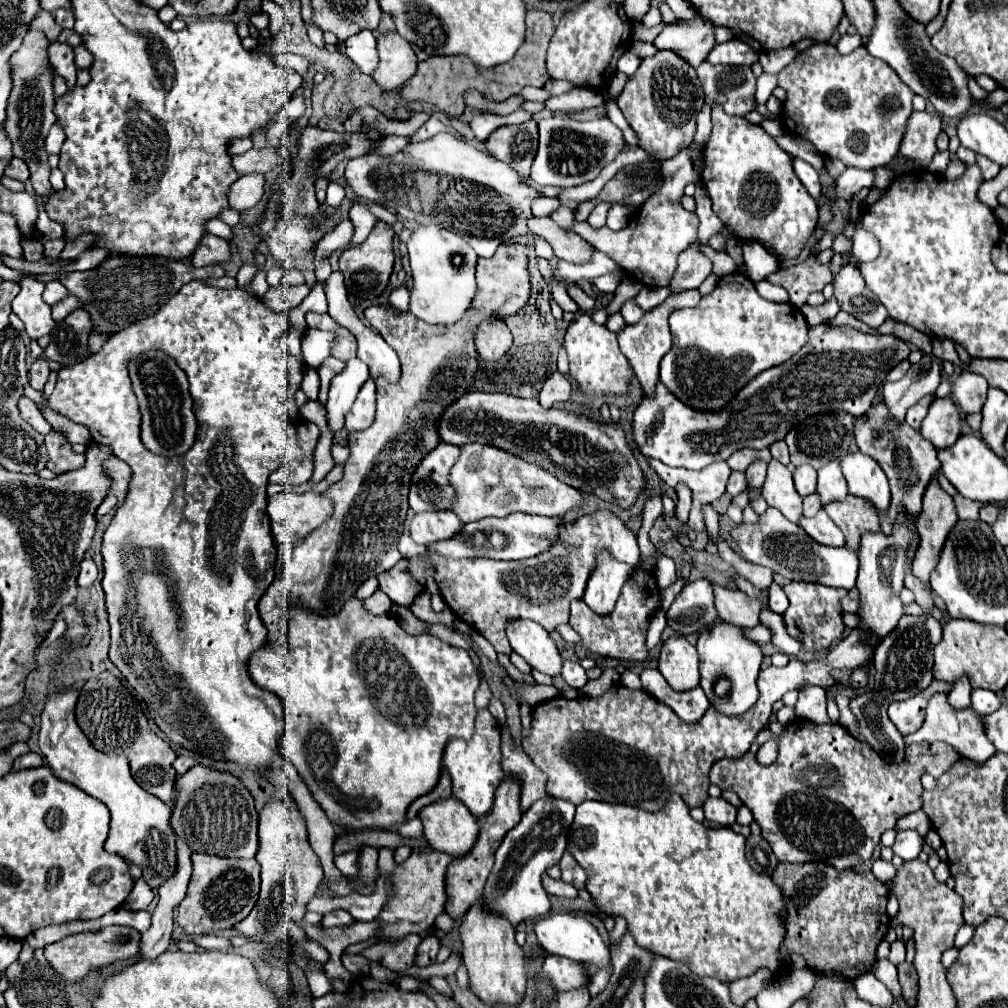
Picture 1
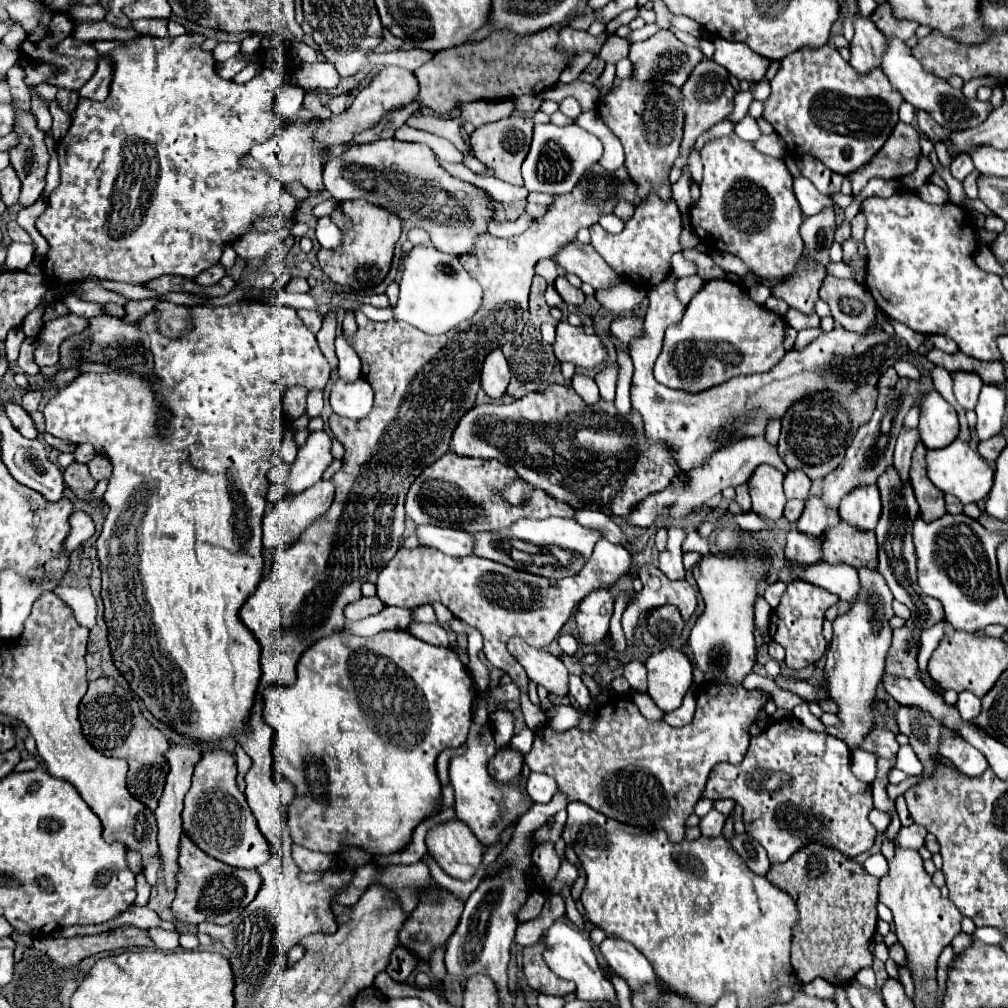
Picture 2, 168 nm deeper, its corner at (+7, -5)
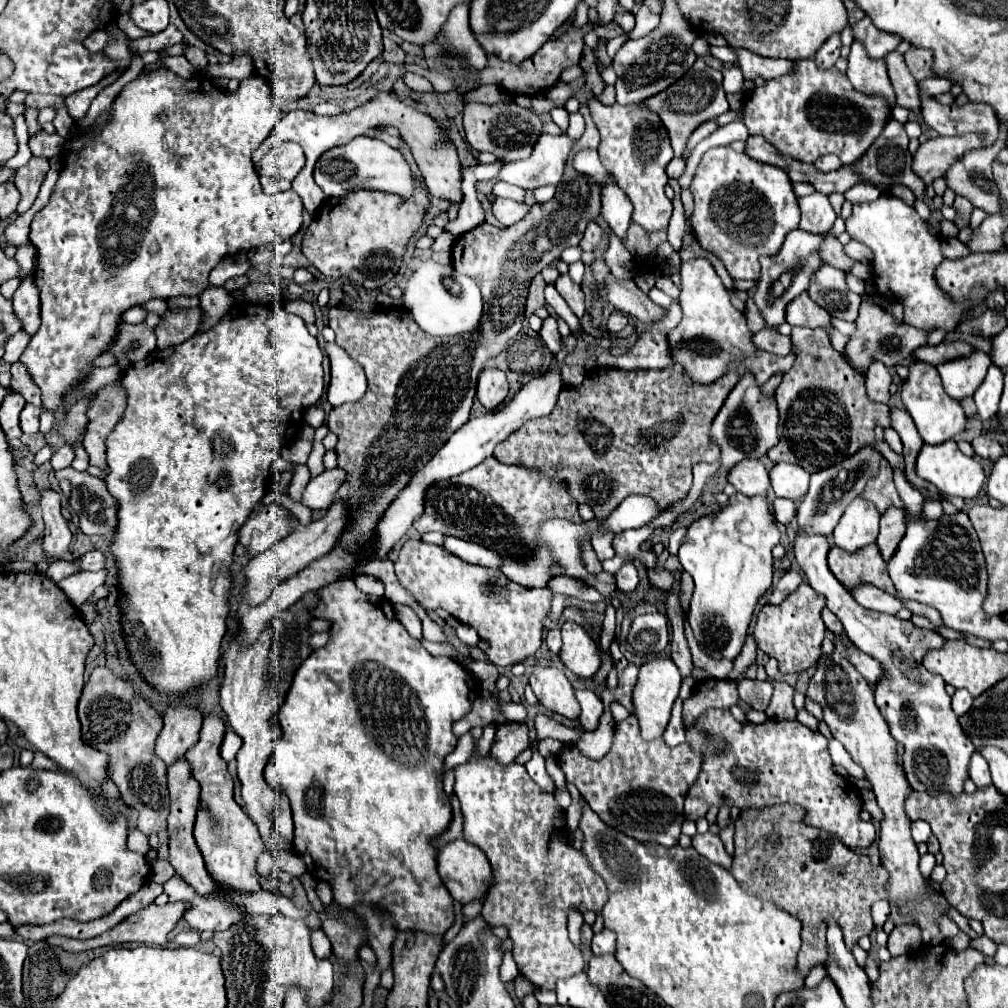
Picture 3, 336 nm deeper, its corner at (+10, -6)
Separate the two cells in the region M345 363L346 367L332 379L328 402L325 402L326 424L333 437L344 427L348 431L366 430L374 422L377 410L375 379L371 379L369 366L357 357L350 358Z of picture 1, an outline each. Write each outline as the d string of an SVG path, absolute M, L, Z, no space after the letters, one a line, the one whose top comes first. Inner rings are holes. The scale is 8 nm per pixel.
M350 358L345 363L346 367L332 379L325 402L326 424L333 437L345 427L346 414L356 401L360 387L371 379L369 366L360 358Z
M368 379L360 387L356 401L346 414L345 428L348 431L366 430L374 422L377 410L375 379Z

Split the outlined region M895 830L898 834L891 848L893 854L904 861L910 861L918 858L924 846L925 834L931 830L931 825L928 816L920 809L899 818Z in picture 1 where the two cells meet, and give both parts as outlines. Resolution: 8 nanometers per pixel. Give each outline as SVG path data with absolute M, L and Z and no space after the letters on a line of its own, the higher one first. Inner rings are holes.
M920 809L899 818L895 830L901 831L908 829L917 830L921 836L925 837L925 834L931 830L931 825L924 811Z
M901 830L897 831L895 842L892 846L894 855L898 855L904 861L910 861L918 858L923 846L924 837L917 830Z

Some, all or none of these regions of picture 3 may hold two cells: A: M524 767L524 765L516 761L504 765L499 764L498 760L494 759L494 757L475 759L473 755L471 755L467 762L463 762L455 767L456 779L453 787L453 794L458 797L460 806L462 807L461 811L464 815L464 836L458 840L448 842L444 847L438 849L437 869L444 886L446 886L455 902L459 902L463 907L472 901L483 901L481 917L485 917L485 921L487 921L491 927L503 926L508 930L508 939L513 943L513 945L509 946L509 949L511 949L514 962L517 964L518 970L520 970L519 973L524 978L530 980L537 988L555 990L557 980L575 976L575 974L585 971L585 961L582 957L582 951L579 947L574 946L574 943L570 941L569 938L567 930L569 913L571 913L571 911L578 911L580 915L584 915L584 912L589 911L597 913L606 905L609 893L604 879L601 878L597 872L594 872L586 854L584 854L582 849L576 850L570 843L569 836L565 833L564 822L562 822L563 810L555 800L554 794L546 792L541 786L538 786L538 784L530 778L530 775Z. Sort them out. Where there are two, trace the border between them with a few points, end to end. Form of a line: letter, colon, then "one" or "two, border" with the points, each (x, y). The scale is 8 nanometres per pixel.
A: two, border (463, 839), (473, 843), (490, 864), (493, 882), (484, 900)

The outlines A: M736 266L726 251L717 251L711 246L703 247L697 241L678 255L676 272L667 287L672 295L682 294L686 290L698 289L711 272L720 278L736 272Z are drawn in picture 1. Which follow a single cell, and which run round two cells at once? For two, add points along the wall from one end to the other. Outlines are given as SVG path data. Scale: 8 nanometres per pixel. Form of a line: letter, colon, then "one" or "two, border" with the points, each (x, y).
A: two, border (700, 244), (697, 248), (709, 259), (712, 271)

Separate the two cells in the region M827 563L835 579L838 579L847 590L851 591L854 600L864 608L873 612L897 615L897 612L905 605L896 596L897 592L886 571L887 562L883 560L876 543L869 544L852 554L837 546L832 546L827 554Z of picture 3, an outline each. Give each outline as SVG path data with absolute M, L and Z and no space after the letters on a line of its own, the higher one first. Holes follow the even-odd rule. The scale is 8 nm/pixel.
M876 543L869 544L869 546L857 550L852 554L841 550L837 546L832 546L827 554L827 563L835 579L838 579L849 591L854 590L858 585L870 584L887 594L897 595L894 585L886 571L887 562L883 560L882 553Z
M870 584L858 585L851 591L851 595L864 608L883 614L897 615L897 612L905 605L897 596L887 594Z

